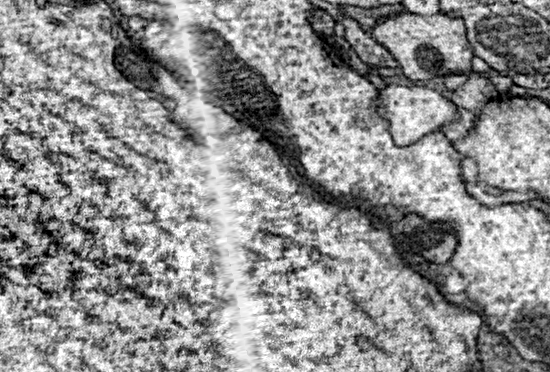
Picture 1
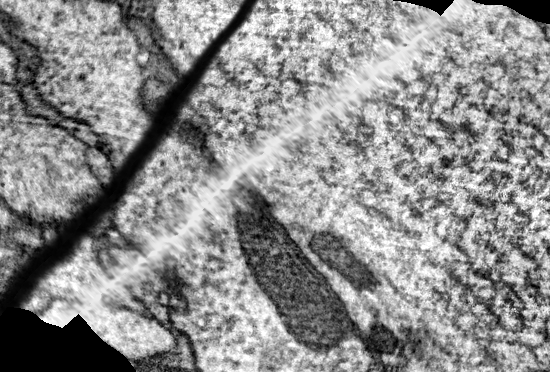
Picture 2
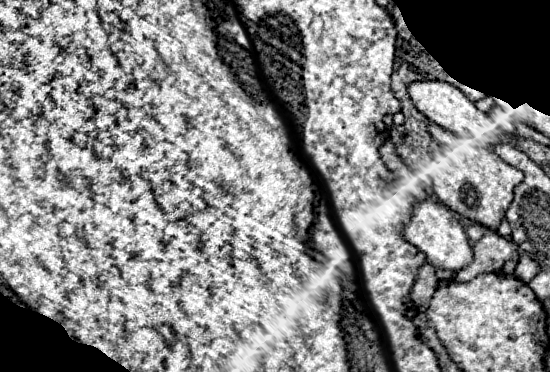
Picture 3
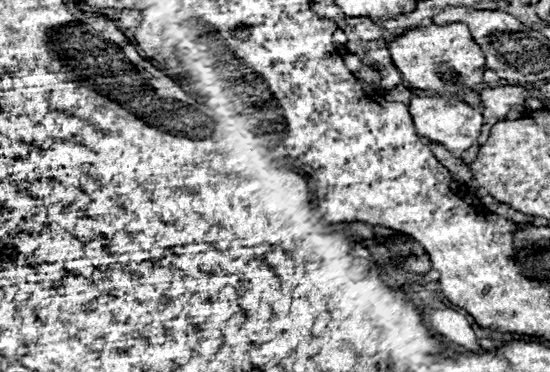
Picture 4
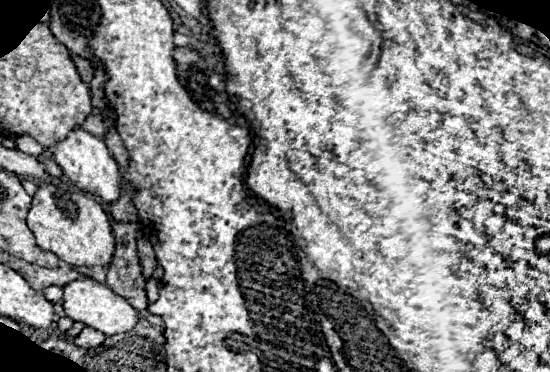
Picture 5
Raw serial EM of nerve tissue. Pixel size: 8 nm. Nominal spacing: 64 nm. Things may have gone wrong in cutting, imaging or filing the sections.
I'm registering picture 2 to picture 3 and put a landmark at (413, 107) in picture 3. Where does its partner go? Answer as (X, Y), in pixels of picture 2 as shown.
(153, 315)

